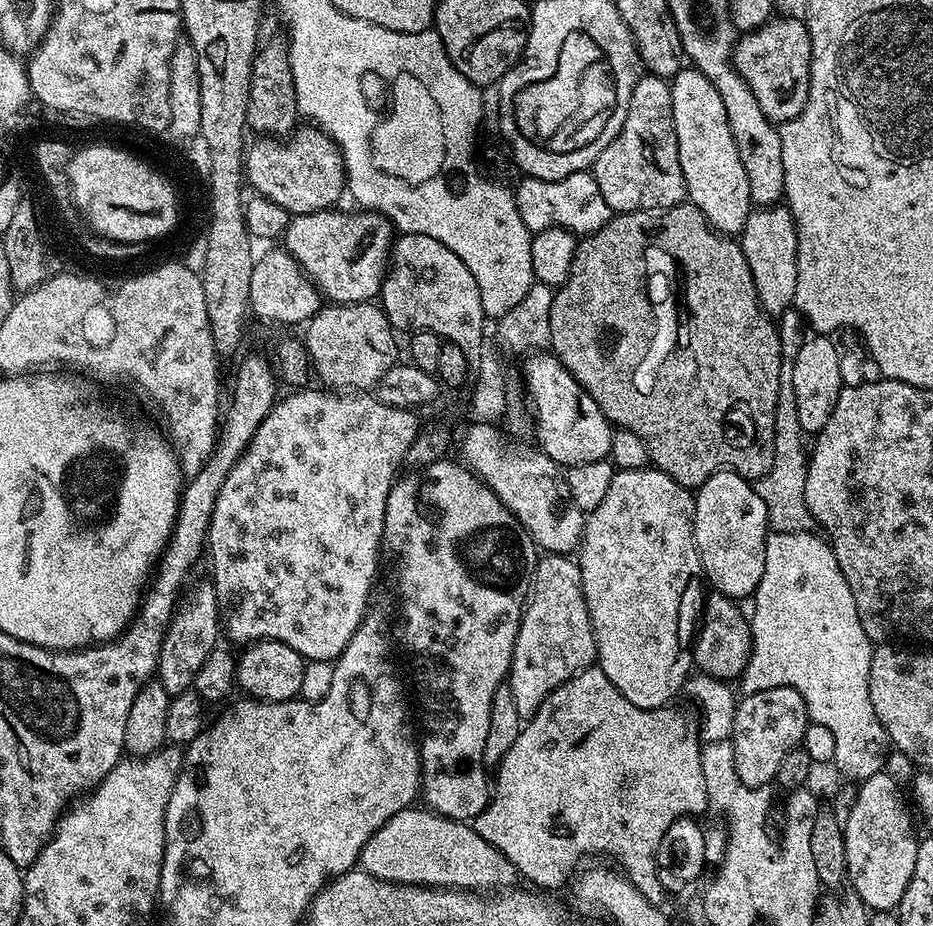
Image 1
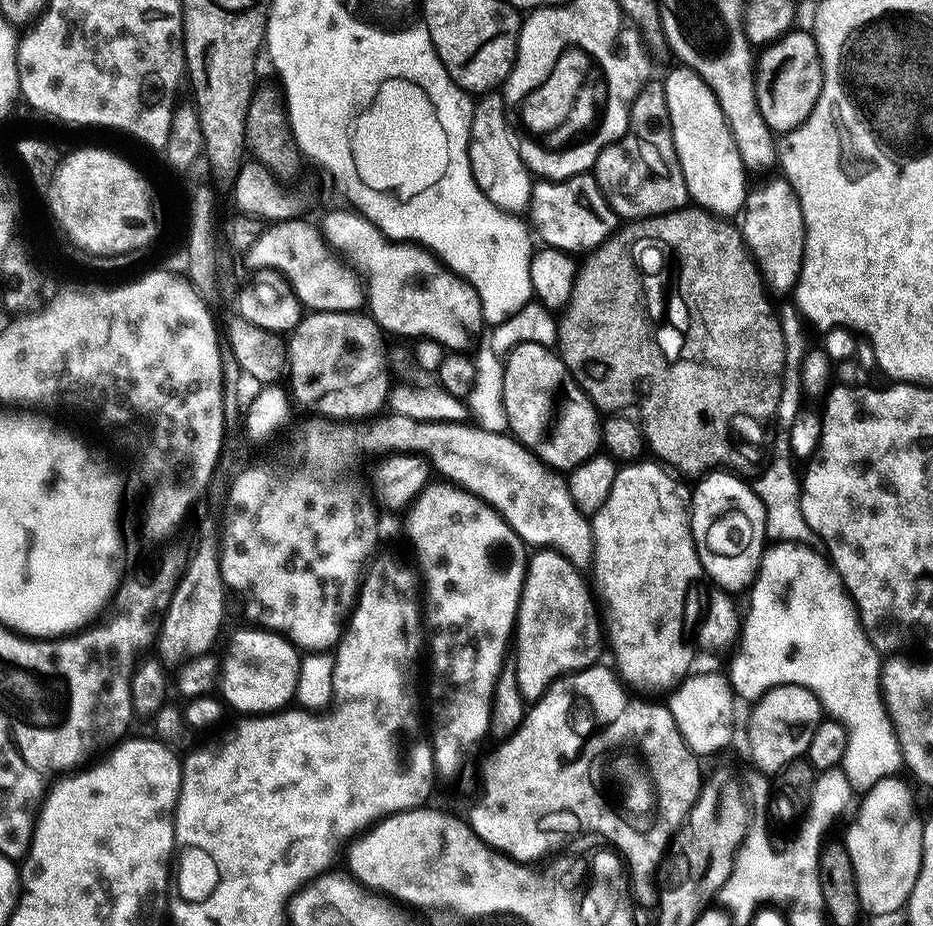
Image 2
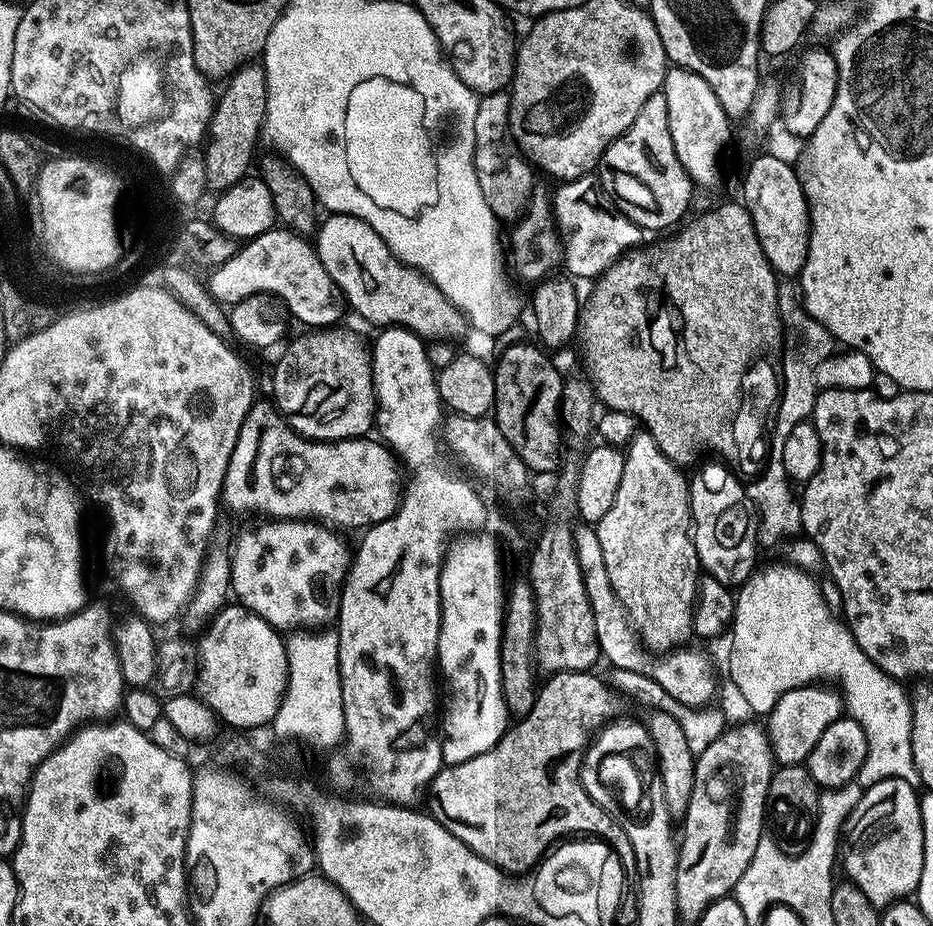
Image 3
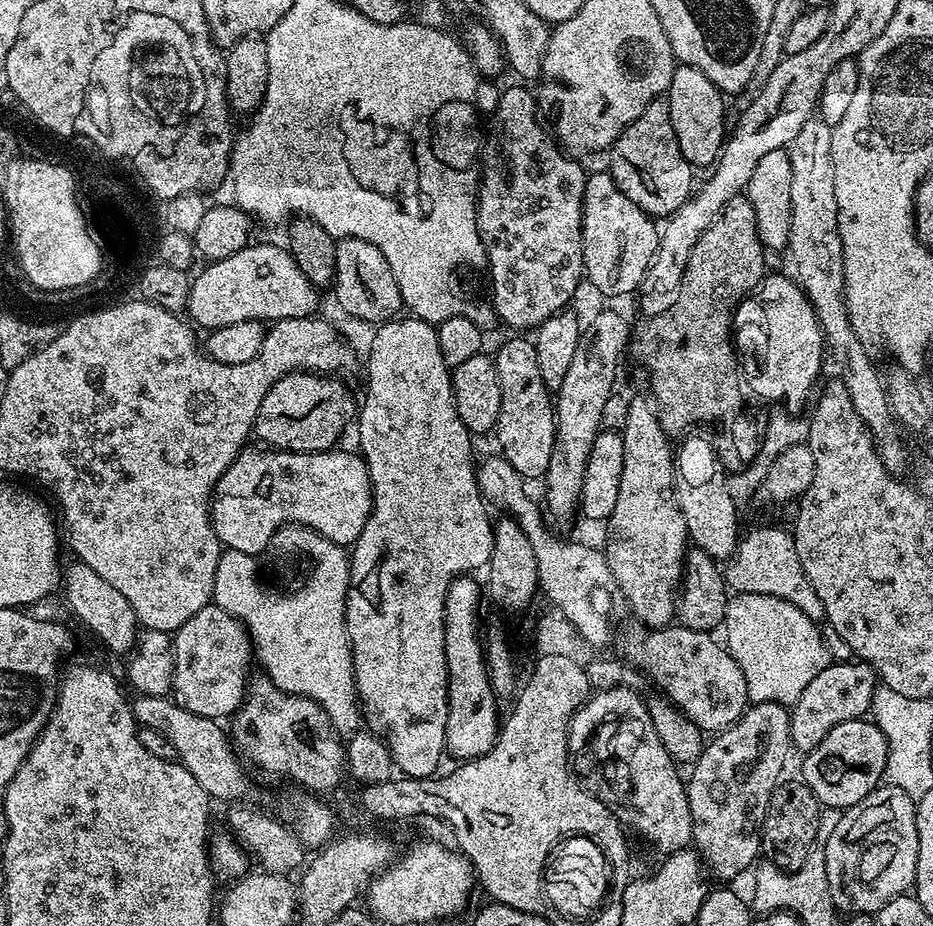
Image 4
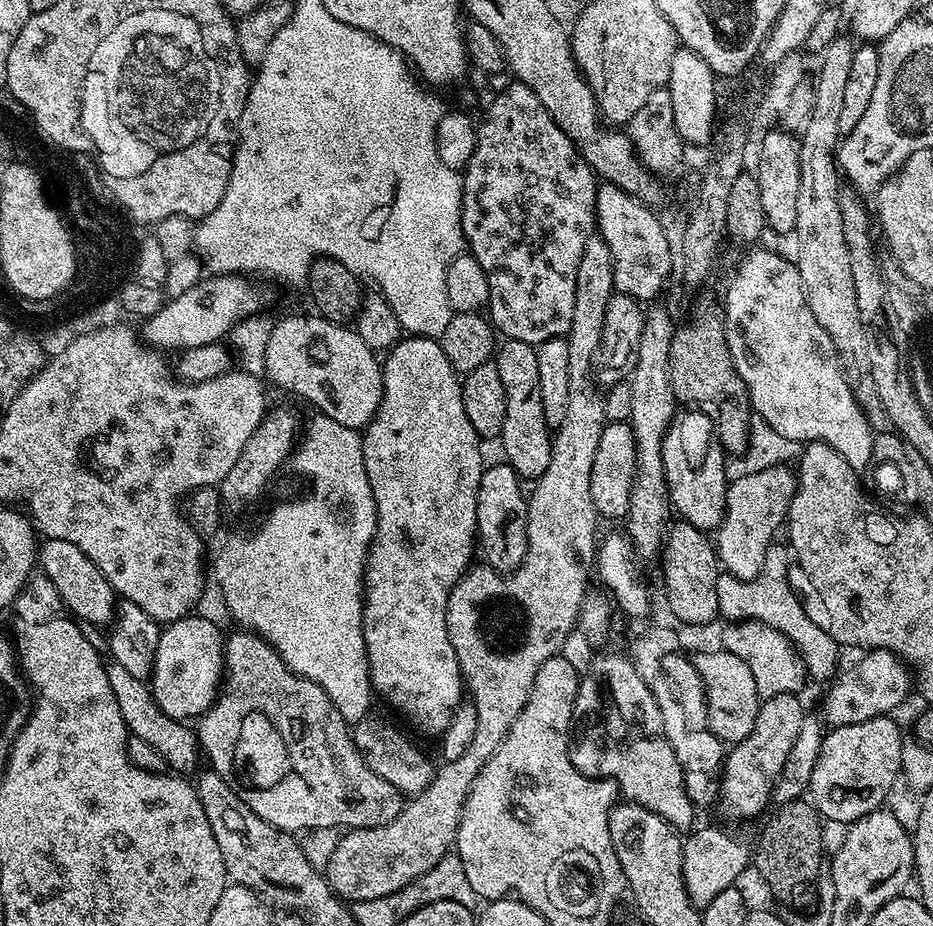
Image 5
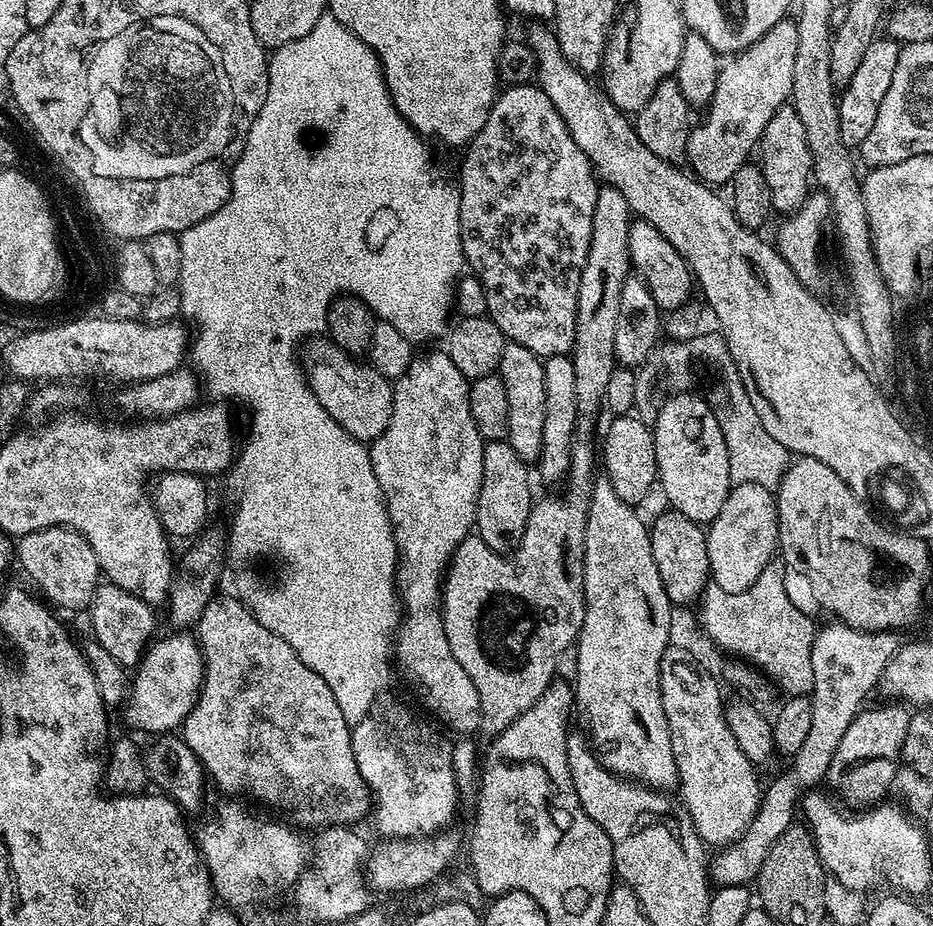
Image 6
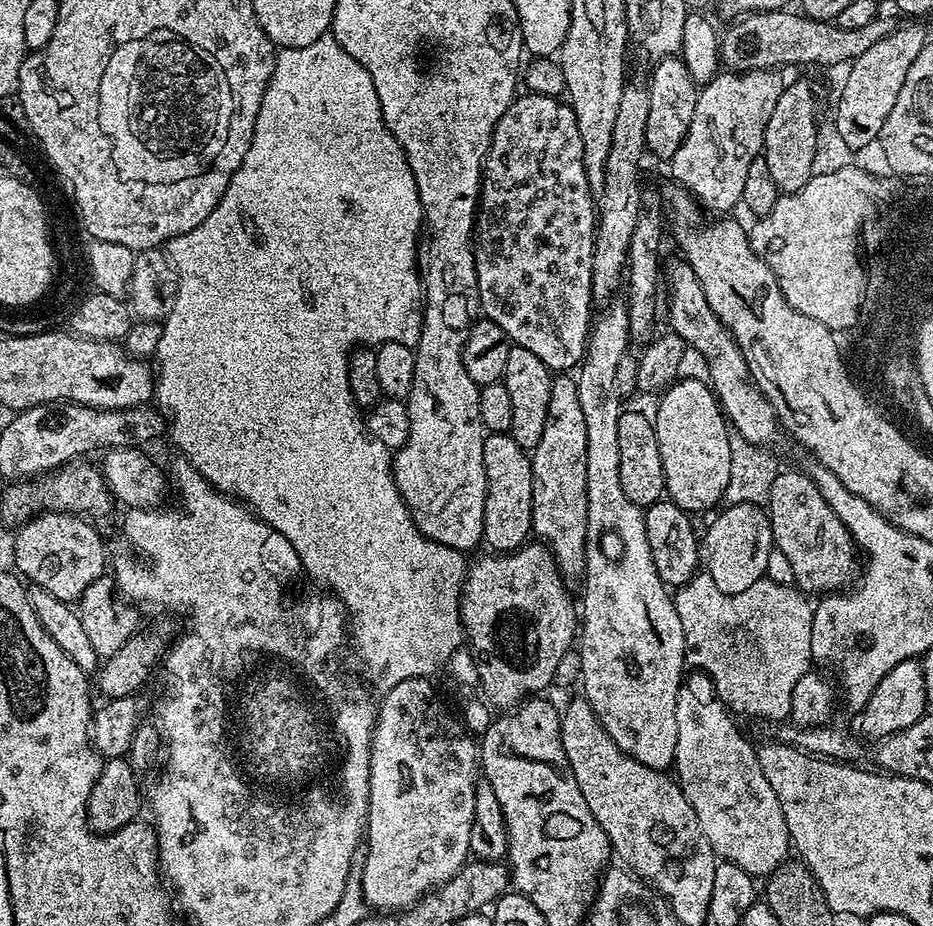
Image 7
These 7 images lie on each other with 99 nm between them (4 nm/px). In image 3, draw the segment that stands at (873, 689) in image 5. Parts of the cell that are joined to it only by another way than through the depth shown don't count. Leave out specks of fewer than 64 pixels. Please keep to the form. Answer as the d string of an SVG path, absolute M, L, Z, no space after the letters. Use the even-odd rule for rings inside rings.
M805 684L802 688L795 688L772 707L767 713L768 728L766 724L766 740L772 743L771 755L776 755L775 763L781 764L804 764L808 755L818 746L818 738L826 734L826 726L830 726L836 720L841 719L846 705L839 691L831 692L828 686L817 686L816 684Z

